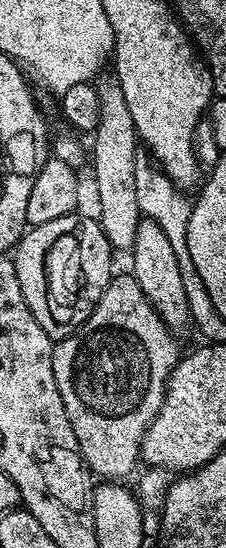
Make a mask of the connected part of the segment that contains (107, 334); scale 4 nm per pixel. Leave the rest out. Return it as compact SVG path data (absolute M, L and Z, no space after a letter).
M112 276L110 283L105 287L105 295L101 295L97 307L91 312L87 322L75 333L70 333L68 337L62 338L51 350L53 379L57 379L57 391L61 391L61 399L65 403L65 415L69 415L69 423L73 427L73 435L77 435L77 443L79 444L84 463L86 463L92 474L99 479L127 479L123 477L129 476L134 471L135 464L140 464L141 454L139 448L143 442L143 436L147 428L153 423L157 411L161 411L163 397L167 394L167 380L170 379L171 372L175 370L175 365L181 356L179 345L175 342L176 334L168 329L165 322L159 318L157 311L149 303L149 299L145 299L145 295L141 291L139 284L135 282L134 276L126 276Z

